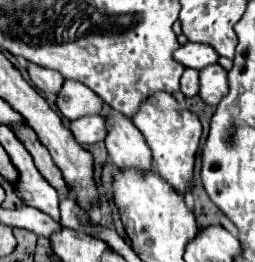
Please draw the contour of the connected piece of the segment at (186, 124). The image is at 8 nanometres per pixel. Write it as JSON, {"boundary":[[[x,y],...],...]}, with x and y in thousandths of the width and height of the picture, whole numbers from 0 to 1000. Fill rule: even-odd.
{"boundary":[[[612,355],[596,378],[580,370],[549,424],[525,439],[525,477],[557,500],[580,561],[596,569],[596,599],[612,622],[620,668],[667,698],[690,729],[729,744],[745,729],[761,683],[761,630],[769,630],[769,576],[784,561],[792,477],[784,454],[745,431],[737,416],[698,416],[698,385],[659,355]]]}

